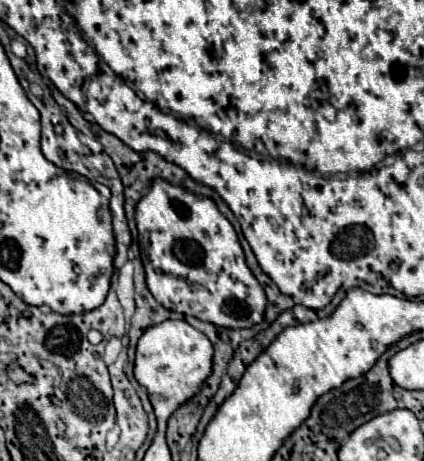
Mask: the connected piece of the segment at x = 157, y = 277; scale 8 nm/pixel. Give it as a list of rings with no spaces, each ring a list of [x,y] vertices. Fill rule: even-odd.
[[[153,182],[153,190],[149,190],[149,194],[145,194],[145,198],[141,198],[141,202],[137,204],[135,218],[147,286],[159,304],[163,304],[167,310],[195,316],[203,322],[231,330],[251,328],[263,322],[267,306],[265,290],[245,264],[237,232],[233,230],[229,220],[219,214],[213,200],[199,198],[195,194],[189,194],[187,190],[177,190],[177,186],[169,186],[167,182]]]

